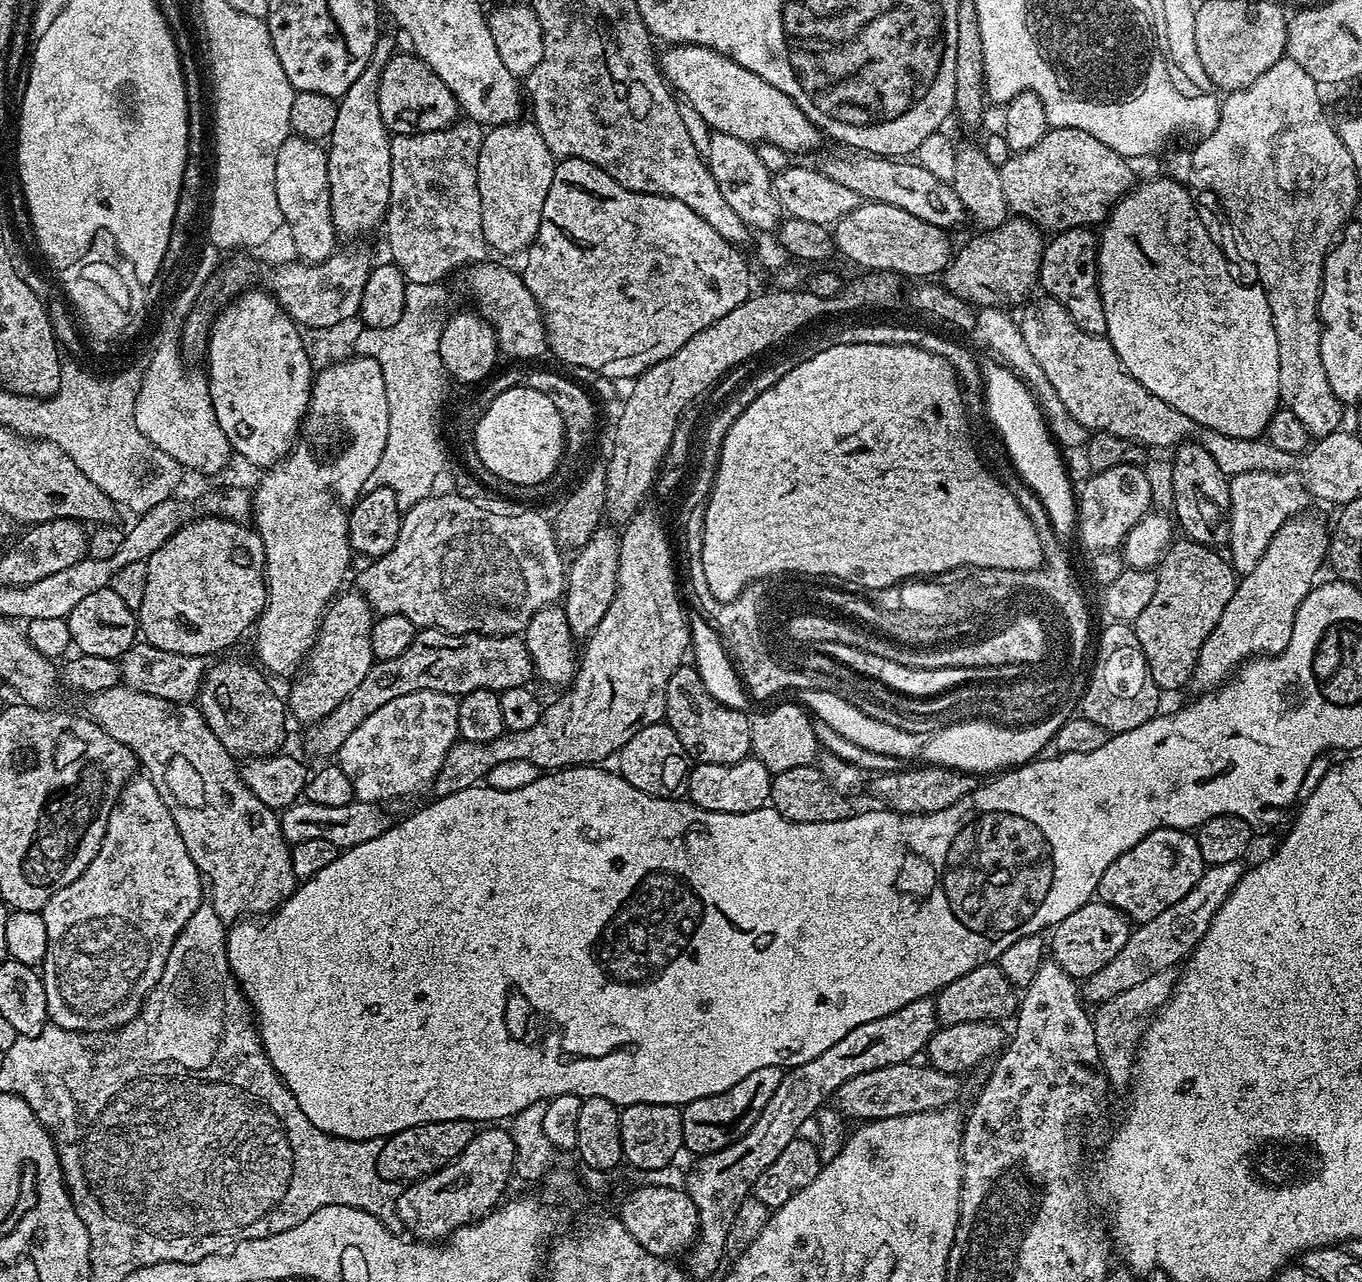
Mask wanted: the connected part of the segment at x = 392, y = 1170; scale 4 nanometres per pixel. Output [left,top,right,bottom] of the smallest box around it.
[375,1120,474,1182]

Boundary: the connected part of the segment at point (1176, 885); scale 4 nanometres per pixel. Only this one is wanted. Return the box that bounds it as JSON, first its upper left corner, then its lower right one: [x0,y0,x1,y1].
[1098,828,1205,925]

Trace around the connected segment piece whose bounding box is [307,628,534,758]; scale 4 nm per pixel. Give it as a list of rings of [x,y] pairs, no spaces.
[[[422,628],[417,631],[414,642],[410,642],[410,646],[403,654],[398,654],[398,658],[376,660],[370,674],[362,678],[360,685],[349,696],[342,698],[342,702],[338,702],[338,706],[334,706],[334,710],[326,714],[326,718],[316,721],[307,729],[308,748],[316,756],[335,757],[340,751],[342,742],[346,742],[346,738],[350,738],[350,734],[358,730],[358,726],[362,726],[362,722],[370,718],[374,710],[378,710],[378,706],[386,706],[386,702],[394,702],[394,698],[402,698],[402,694],[414,694],[418,690],[434,690],[459,698],[470,694],[470,690],[502,693],[514,686],[527,685],[528,679],[533,679],[533,676],[532,658],[519,635],[481,636],[478,632],[470,632],[467,636],[452,636],[448,632],[441,632],[439,628]]]

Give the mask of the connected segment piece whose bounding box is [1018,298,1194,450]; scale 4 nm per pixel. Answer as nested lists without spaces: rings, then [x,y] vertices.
[[[1043,299],[1037,304],[1029,303],[1018,323],[1035,361],[1042,366],[1050,386],[1078,423],[1089,433],[1114,434],[1118,438],[1142,444],[1148,450],[1172,450],[1191,437],[1188,435],[1194,431],[1192,420],[1186,418],[1182,410],[1174,410],[1174,406],[1162,402],[1158,394],[1150,394],[1142,382],[1131,376],[1107,335],[1095,336],[1082,330],[1058,301]]]

